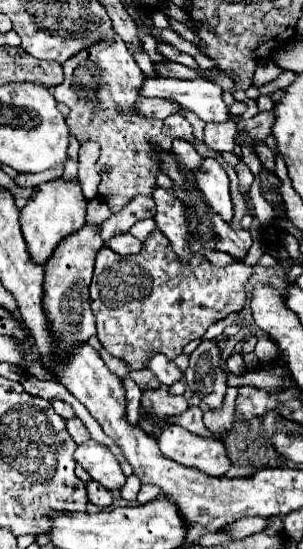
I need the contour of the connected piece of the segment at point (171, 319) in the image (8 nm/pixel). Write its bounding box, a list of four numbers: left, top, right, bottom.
[90,230,254,368]

